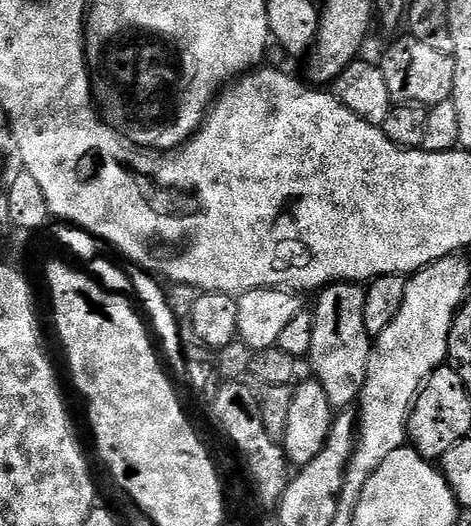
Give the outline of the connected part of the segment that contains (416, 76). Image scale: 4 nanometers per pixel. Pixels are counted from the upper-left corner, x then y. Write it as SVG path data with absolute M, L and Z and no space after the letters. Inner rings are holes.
M402 34L379 60L383 78L387 78L387 90L397 104L419 104L428 109L439 102L453 99L455 86L455 62L449 52L440 52L419 42L419 38Z

